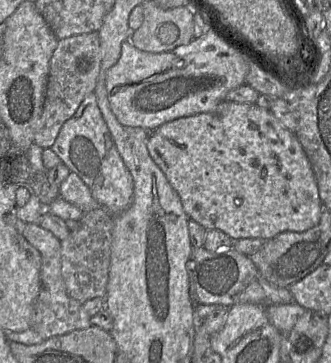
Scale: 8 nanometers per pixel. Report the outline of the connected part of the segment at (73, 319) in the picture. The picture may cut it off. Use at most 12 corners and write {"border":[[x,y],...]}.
{"border":[[33,223],[42,259],[30,328],[49,339],[92,326],[61,273],[61,241]]}

